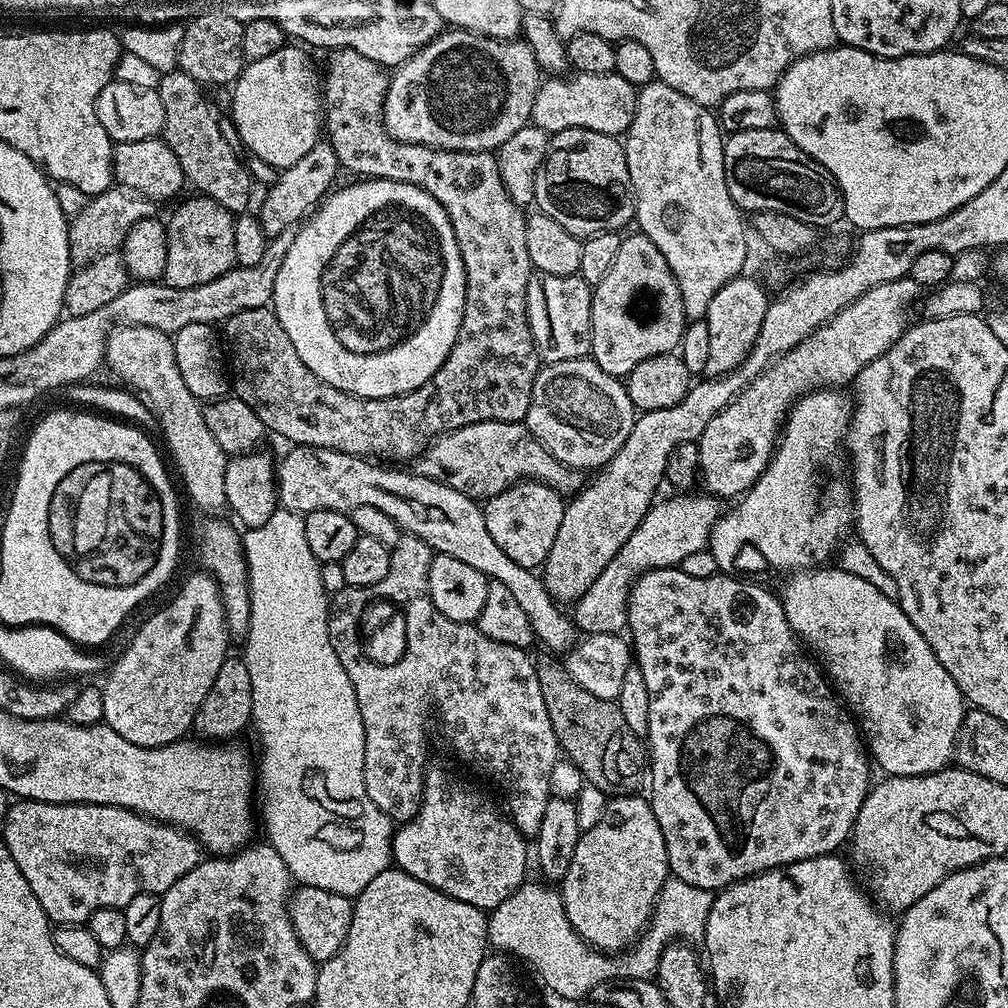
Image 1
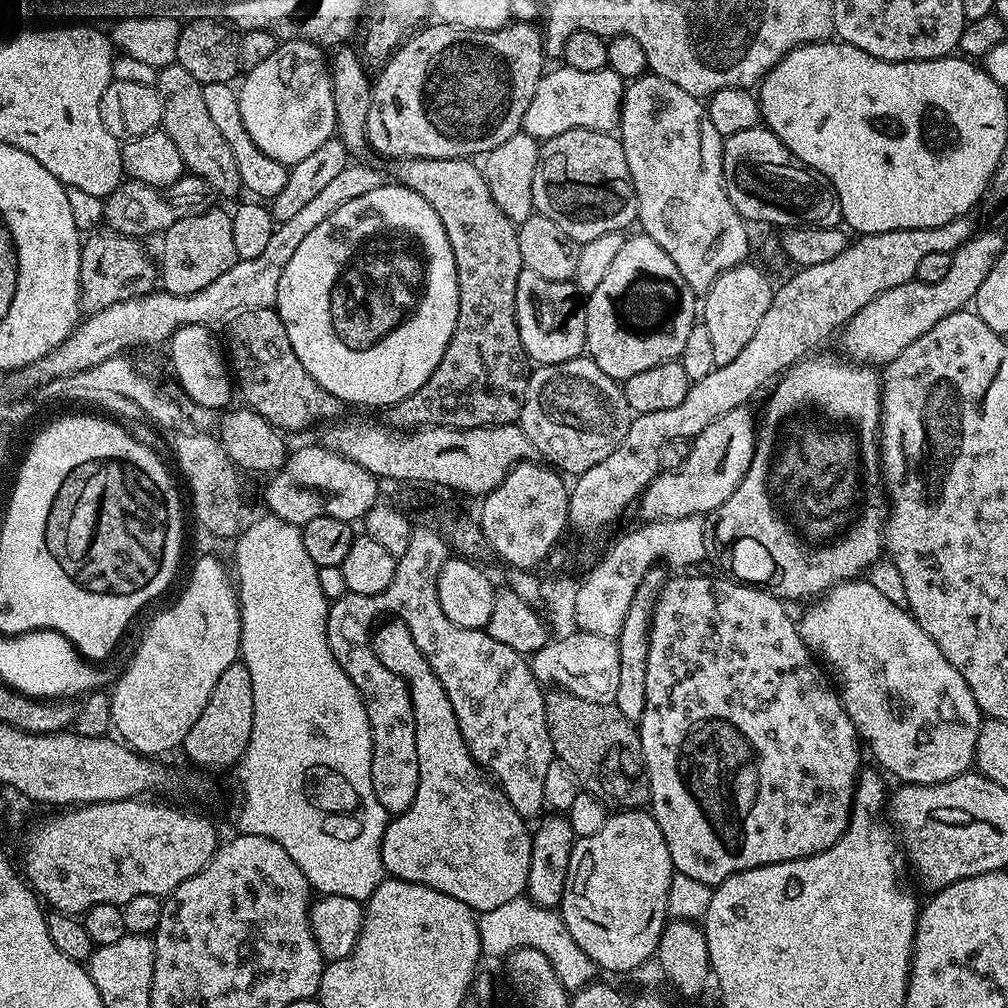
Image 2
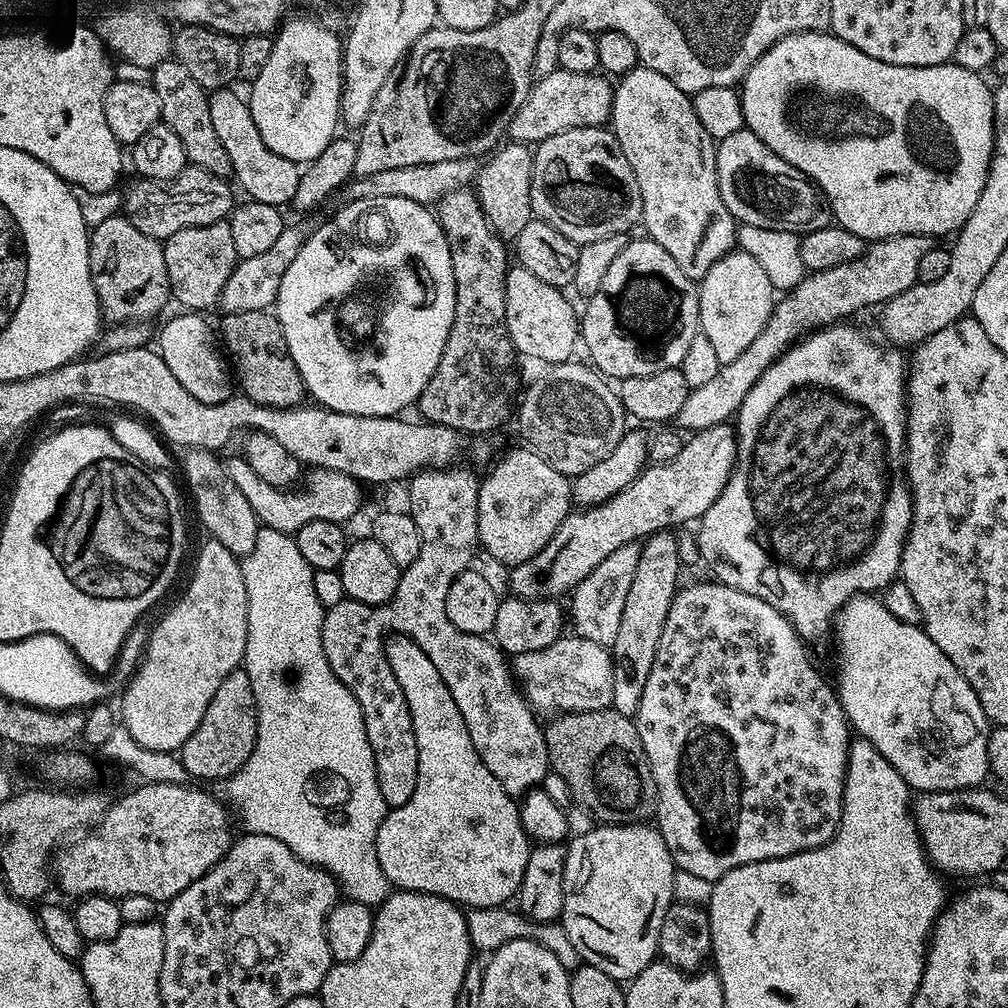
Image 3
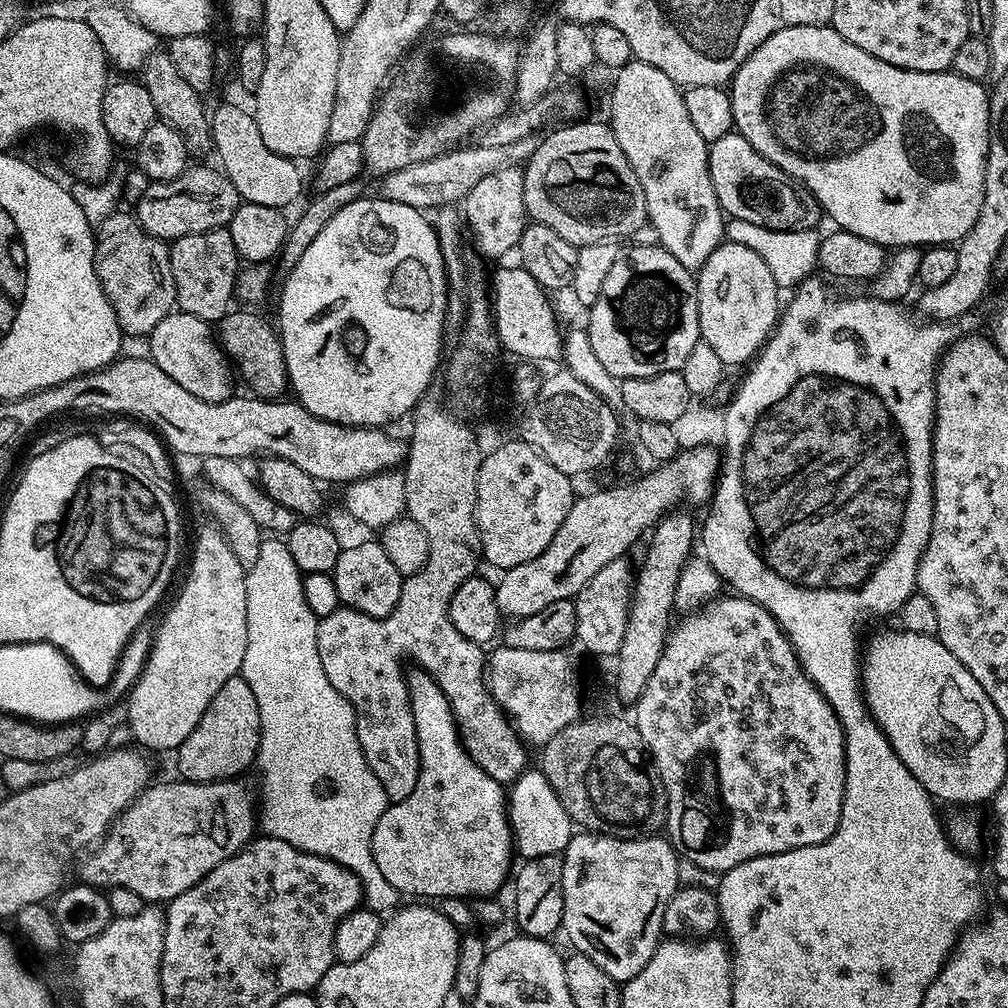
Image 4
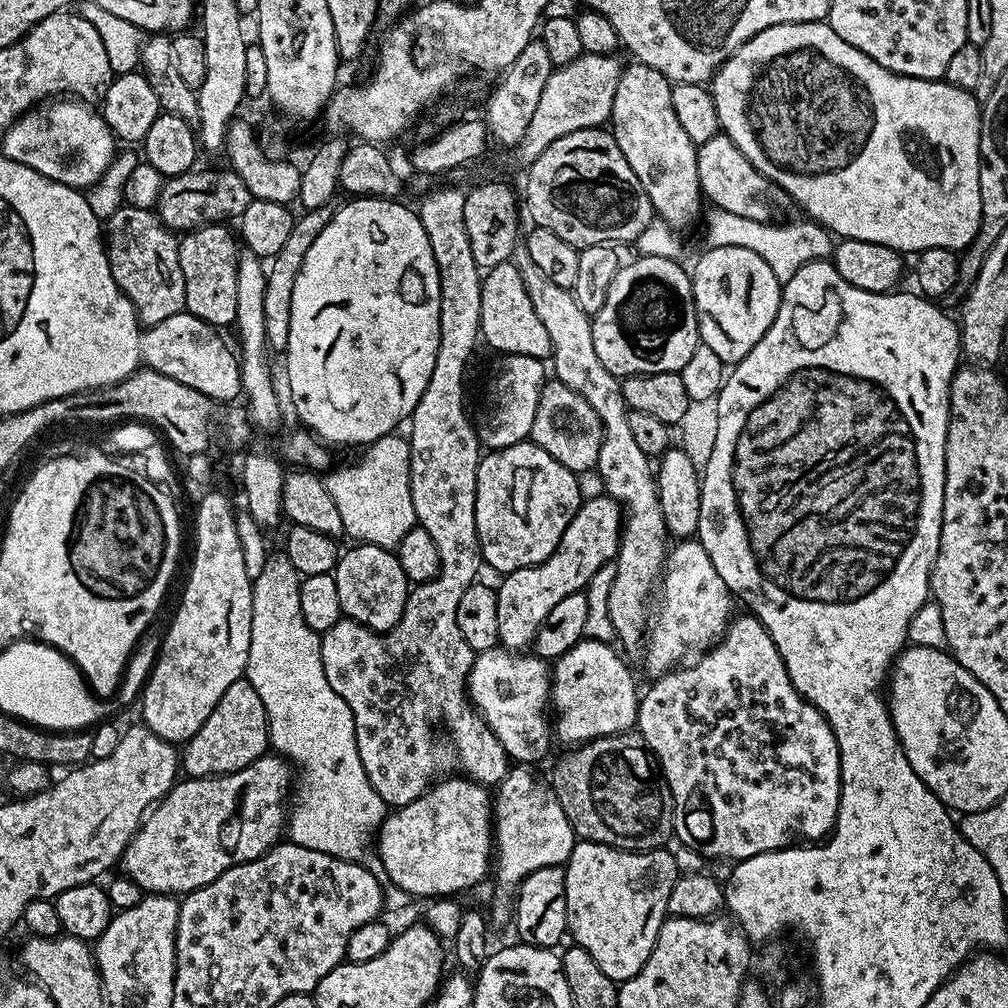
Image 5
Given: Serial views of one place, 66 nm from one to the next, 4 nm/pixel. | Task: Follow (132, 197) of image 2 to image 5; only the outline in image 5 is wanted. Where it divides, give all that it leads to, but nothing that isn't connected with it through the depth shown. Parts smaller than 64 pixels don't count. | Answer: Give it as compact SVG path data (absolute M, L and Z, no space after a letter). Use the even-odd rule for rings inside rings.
M183 172L181 176L165 179L160 197L156 199L155 213L167 228L177 234L191 232L206 224L228 222L228 219L239 218L250 206L253 196L246 188L246 183L236 172Z

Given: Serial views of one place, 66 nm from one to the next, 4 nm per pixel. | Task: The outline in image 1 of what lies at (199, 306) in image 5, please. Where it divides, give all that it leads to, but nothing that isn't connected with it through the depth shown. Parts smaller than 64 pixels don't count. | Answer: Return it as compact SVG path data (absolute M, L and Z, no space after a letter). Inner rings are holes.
M193 195L193 200L181 199L172 217L168 220L166 231L166 270L163 283L175 288L202 286L202 282L214 282L222 274L237 267L234 254L233 213L228 212L209 196ZM184 200L184 201L183 201Z

